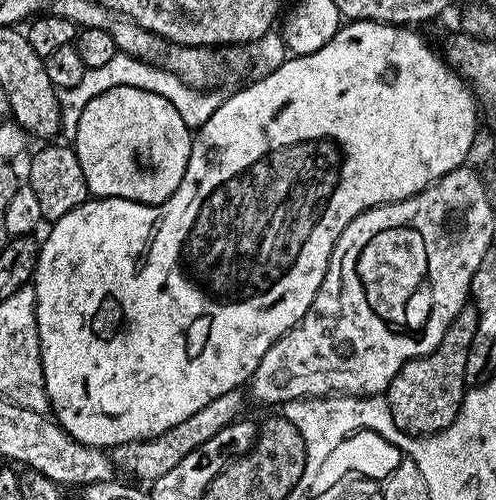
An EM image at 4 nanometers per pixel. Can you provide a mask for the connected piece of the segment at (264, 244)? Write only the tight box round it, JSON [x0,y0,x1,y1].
[32,20,480,451]

